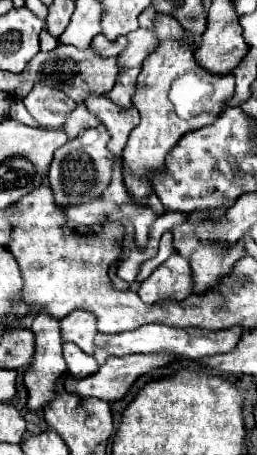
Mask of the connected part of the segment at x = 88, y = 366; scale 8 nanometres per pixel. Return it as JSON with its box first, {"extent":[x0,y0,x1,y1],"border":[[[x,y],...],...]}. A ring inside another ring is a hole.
{"extent":[63,343,99,379],"border":[[[65,343],[63,345],[63,357],[67,359],[67,369],[71,375],[83,379],[83,375],[93,375],[93,371],[99,369],[97,361],[91,355],[85,355],[75,343]]]}

